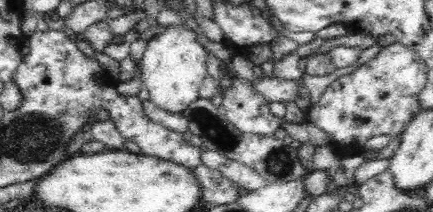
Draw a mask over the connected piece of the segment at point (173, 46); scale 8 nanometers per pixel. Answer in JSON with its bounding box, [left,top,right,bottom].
[141,18,210,113]

